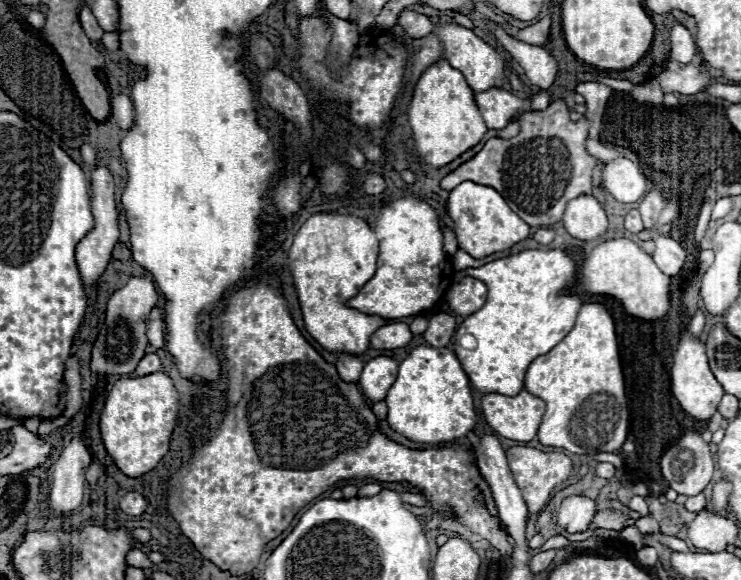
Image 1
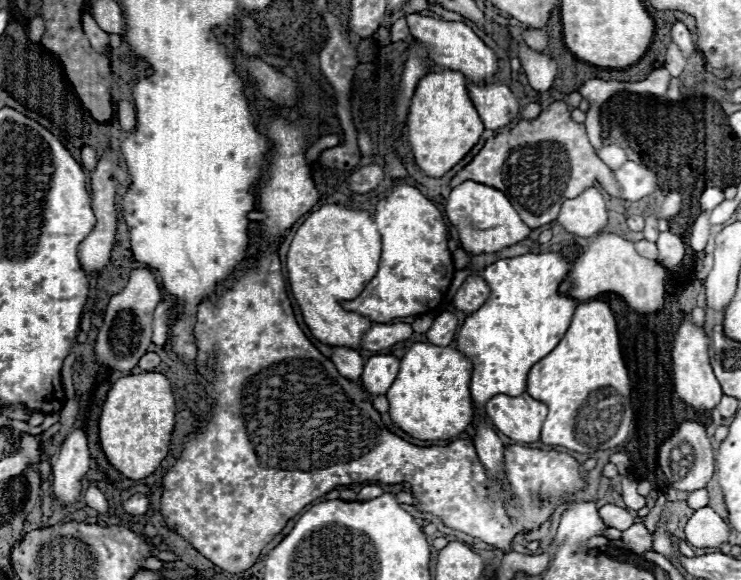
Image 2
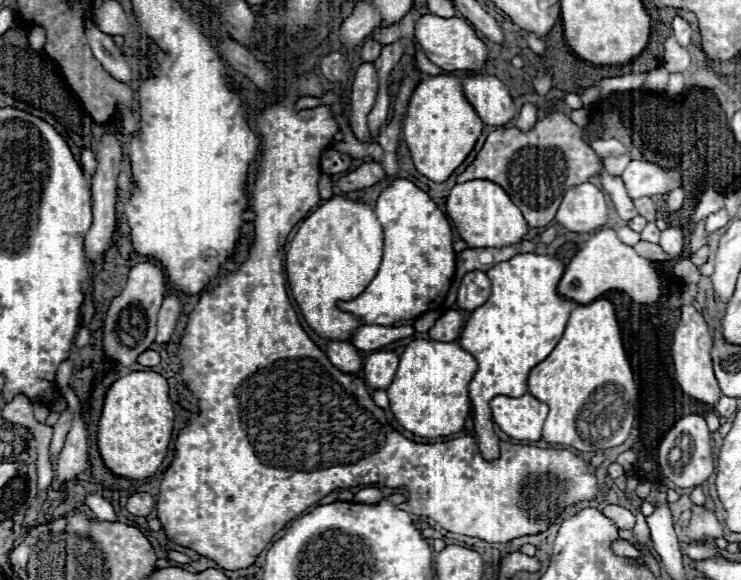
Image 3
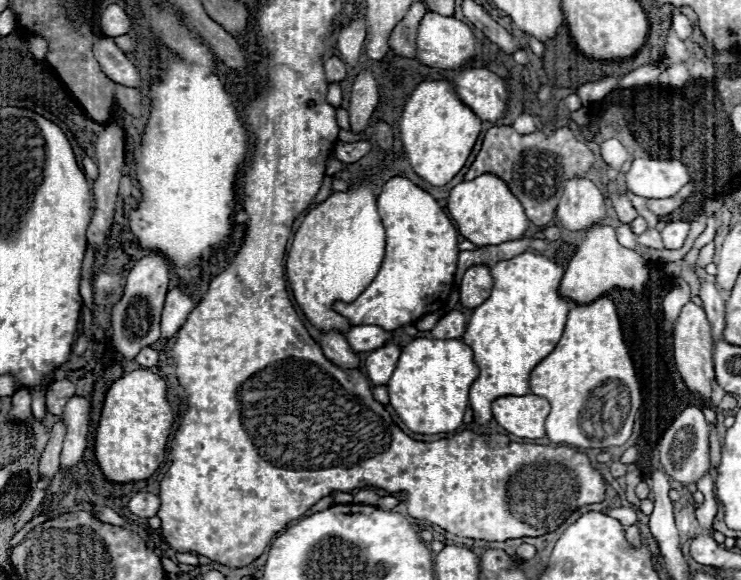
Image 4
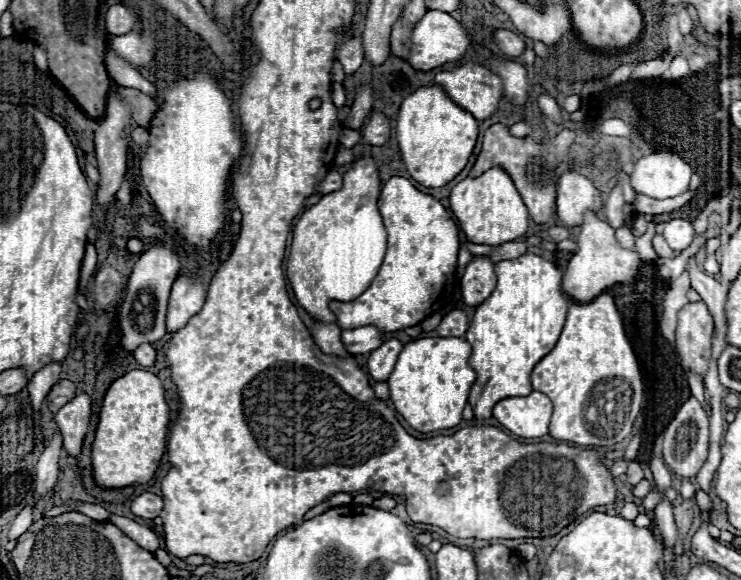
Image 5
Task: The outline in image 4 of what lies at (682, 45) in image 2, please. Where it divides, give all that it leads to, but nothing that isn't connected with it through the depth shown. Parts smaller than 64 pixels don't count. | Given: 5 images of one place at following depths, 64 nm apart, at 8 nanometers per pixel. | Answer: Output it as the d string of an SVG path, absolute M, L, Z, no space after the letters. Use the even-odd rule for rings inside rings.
M678 14L676 18L674 18L676 22L672 22L672 26L674 26L674 30L676 30L676 34L682 38L682 40L686 40L686 38L690 38L690 34L692 34L692 22L688 22L688 18L684 16L684 14Z

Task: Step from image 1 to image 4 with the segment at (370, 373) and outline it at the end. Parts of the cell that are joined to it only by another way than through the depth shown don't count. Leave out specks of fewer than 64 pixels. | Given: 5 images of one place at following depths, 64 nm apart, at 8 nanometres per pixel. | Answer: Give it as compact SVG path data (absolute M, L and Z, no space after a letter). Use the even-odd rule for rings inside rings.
M386 344L378 350L374 350L366 358L366 374L374 386L388 384L388 378L392 376L392 370L396 368L398 356L400 356L400 346Z

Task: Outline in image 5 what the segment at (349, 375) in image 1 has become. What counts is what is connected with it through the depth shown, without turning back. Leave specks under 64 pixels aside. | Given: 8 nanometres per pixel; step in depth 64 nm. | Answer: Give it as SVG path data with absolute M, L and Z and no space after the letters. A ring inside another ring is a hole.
M314 320L312 326L312 338L318 344L318 348L324 354L336 354L336 356L348 356L348 352L344 350L342 342L340 342L340 328L338 324L326 324L326 322L318 322Z

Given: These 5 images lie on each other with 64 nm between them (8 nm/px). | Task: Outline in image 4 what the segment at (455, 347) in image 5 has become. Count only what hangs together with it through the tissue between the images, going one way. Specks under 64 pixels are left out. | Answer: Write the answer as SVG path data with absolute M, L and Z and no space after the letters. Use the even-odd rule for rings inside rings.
M416 338L402 348L396 370L386 386L392 408L412 432L438 434L452 432L462 424L462 416L468 406L468 390L476 378L478 368L474 364L472 350L460 338Z

